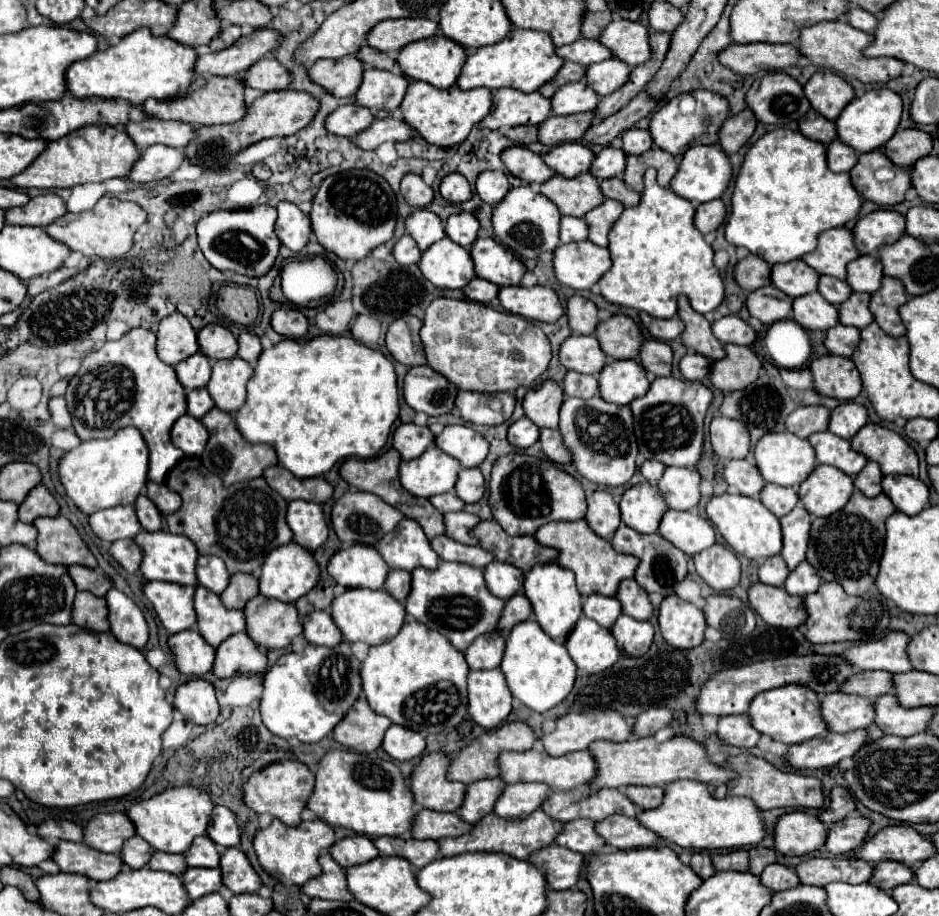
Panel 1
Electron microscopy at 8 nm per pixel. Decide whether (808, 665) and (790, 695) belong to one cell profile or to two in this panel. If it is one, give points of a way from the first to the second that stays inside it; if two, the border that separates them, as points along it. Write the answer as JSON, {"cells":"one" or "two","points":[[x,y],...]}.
{"cells":"two","points":[[746,714],[749,703],[752,701],[752,698],[756,697],[756,694],[785,685],[807,686],[807,689],[813,690],[813,693],[820,696]]}

